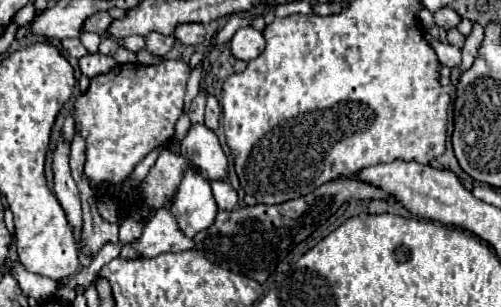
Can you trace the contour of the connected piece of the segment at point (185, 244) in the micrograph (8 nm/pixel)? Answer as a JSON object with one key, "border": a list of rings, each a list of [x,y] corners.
{"border":[[[158,208],[156,216],[144,226],[140,238],[130,246],[146,258],[154,258],[162,252],[184,252],[194,248],[192,240],[178,232],[178,224],[174,224],[174,216],[168,208]]]}

